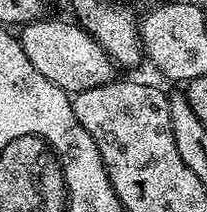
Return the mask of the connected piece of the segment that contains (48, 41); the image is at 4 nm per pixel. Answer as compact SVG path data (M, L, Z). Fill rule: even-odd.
M48 19L33 20L31 24L23 25L18 32L20 45L26 50L26 58L30 58L34 70L38 70L42 78L54 82L54 86L69 94L90 90L117 79L117 65L113 64L108 51L86 29L71 19Z

